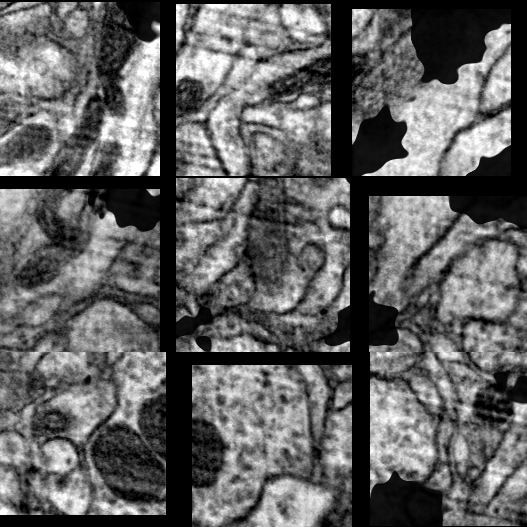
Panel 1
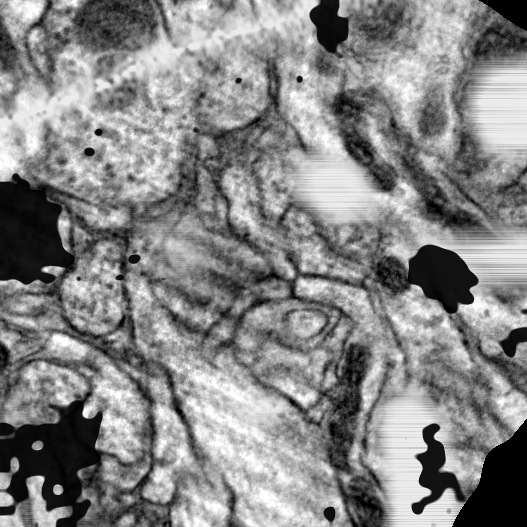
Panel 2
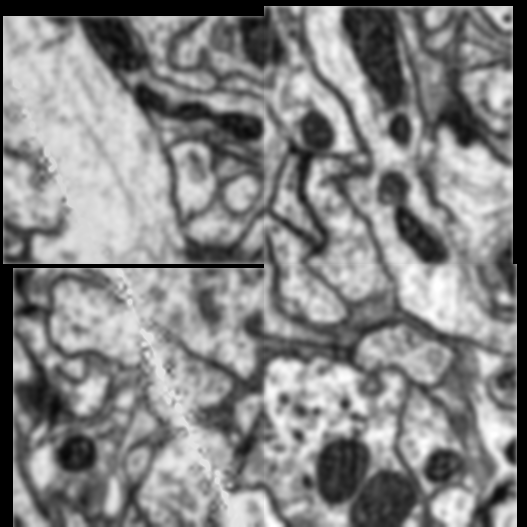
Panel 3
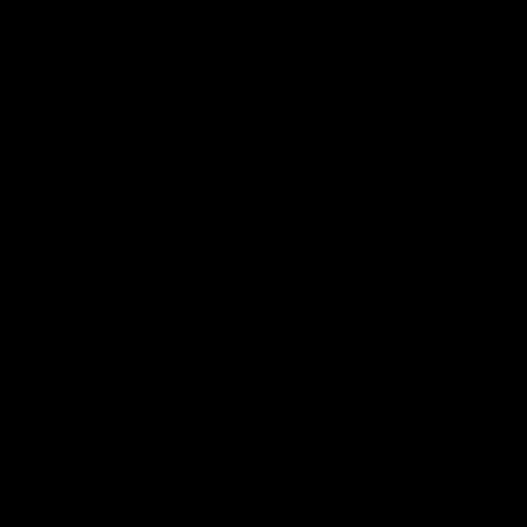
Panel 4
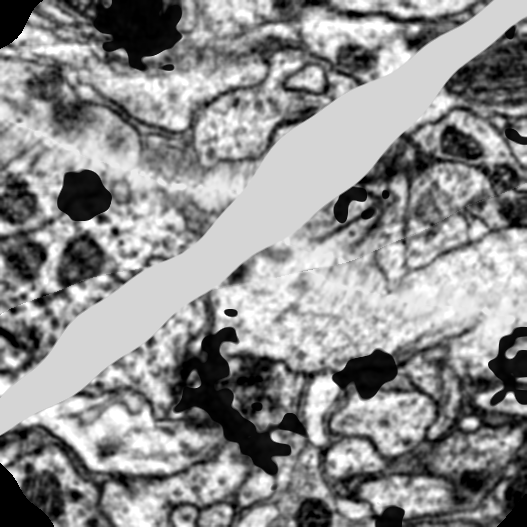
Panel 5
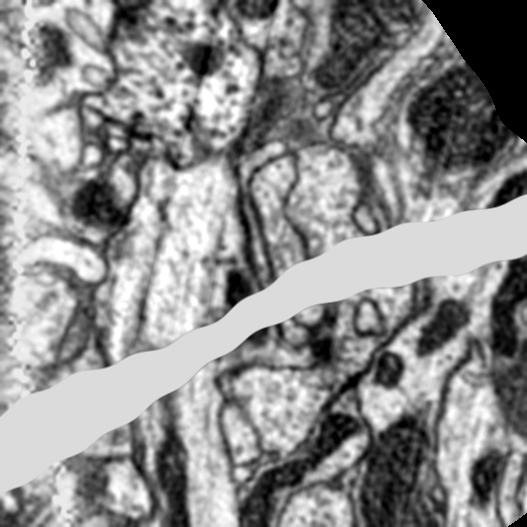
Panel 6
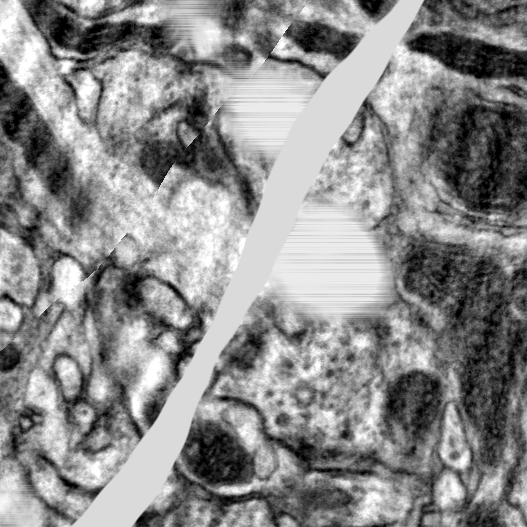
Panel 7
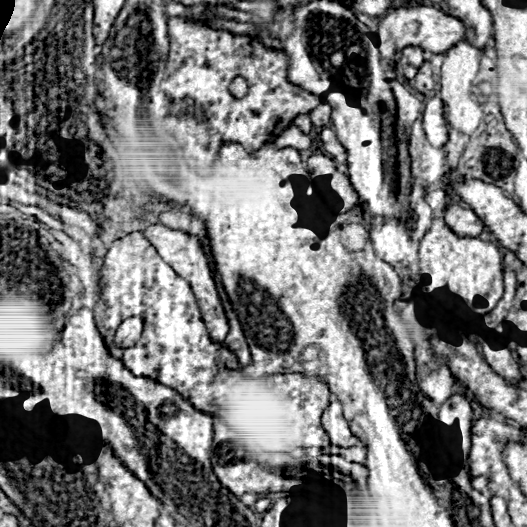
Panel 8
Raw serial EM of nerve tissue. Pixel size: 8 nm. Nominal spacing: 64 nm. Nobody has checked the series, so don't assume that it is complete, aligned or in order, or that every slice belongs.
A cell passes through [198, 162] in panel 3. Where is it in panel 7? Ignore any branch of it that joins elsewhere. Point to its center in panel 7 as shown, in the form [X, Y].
[88, 90]

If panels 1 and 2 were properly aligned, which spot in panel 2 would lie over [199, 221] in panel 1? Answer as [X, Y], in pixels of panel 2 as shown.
[286, 211]

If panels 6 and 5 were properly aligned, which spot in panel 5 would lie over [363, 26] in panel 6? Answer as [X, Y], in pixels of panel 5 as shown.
[65, 109]

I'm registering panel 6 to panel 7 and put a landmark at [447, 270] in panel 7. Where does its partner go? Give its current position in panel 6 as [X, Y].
[352, 62]

